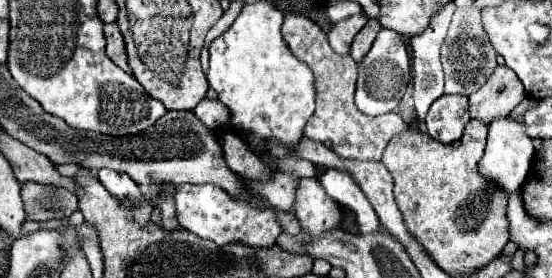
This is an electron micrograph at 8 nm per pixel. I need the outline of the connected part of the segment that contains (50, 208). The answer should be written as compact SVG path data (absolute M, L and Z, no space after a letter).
M22 183L20 195L24 199L24 211L28 211L30 221L48 221L48 219L60 219L70 217L74 211L74 195L72 191L64 191L64 187L44 187L40 183Z

